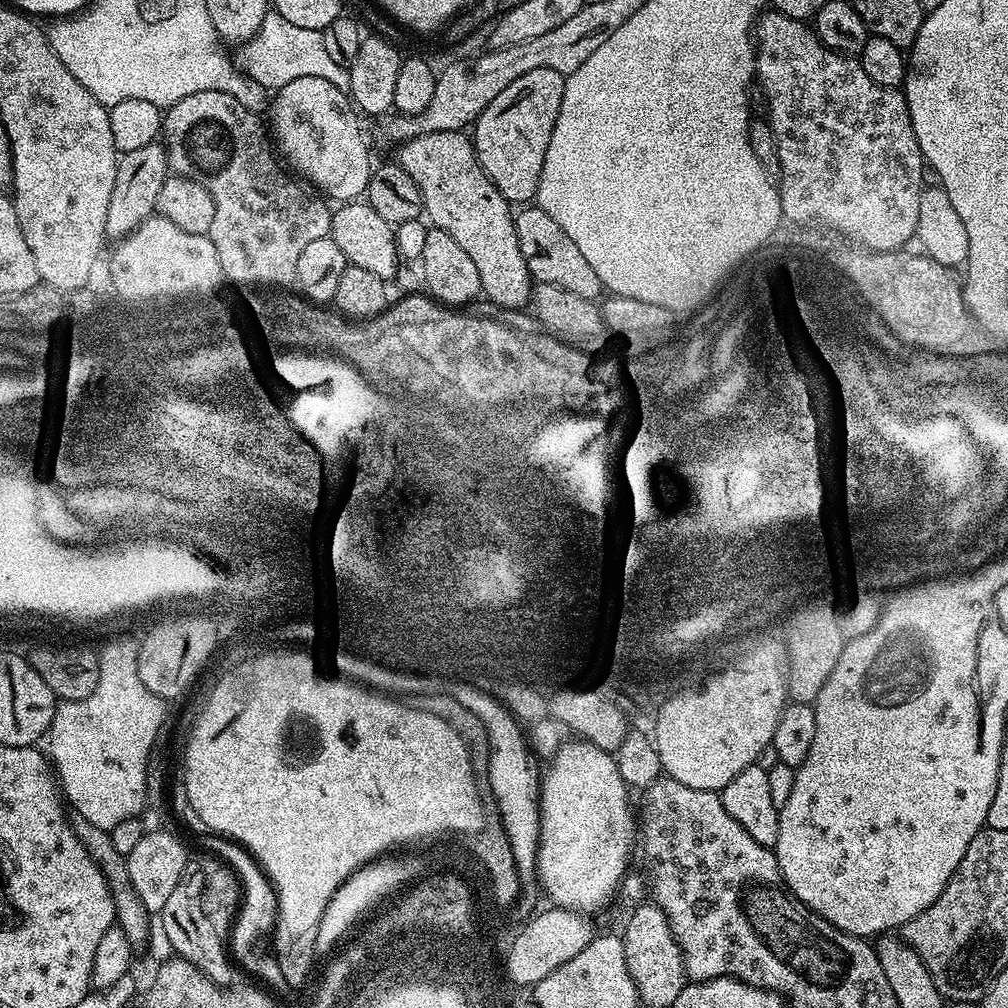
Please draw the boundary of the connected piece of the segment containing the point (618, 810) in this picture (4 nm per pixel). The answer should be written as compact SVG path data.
M579 738L573 739L571 742L564 743L558 750L557 754L547 765L546 771L543 773L540 781L540 845L538 846L538 874L540 875L540 887L543 895L548 896L553 905L557 908L565 908L567 912L578 912L581 914L593 914L599 908L604 908L612 900L616 888L621 887L622 881L625 879L624 871L628 868L628 855L632 852L632 839L637 839L638 824L632 821L632 808L628 805L628 795L630 789L625 784L622 774L618 774L618 766L613 753L605 752L604 749L588 743L587 740Z

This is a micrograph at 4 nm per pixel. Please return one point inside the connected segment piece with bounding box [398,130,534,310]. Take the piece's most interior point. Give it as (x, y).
(457, 195)

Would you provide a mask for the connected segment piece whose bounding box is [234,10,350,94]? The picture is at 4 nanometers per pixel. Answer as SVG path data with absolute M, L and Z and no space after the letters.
M269 11L259 27L258 34L237 49L234 62L237 69L251 77L264 88L275 90L296 78L314 77L330 82L342 93L350 94L348 68L340 67L332 61L323 45L321 32L303 29L291 24L277 12Z

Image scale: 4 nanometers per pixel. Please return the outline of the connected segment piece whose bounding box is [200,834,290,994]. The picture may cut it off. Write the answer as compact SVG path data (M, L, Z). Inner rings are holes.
M219 834L206 835L208 836L200 842L204 848L202 850L228 864L237 875L237 880L241 885L241 905L230 933L230 952L233 959L242 970L244 968L248 973L256 976L259 979L257 981L267 989L276 990L280 994L288 994L290 989L275 955L270 952L264 954L256 946L260 939L265 935L267 937L273 931L279 915L279 900L271 880L268 879L262 867L256 863L255 857L243 845Z

